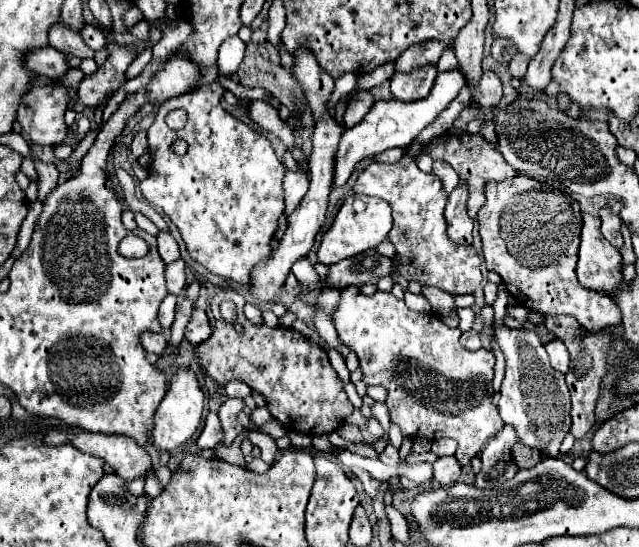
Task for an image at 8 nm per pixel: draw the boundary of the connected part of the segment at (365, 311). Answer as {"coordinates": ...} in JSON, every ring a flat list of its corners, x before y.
{"coordinates":[[356,287,342,291,340,305,334,313,334,325,344,345,352,347,360,359,364,381,368,385,384,385,388,389,386,407,390,419,400,425,402,435,418,435,426,439,452,437,458,441,456,457,462,467,470,465,470,459,504,427,498,409,492,405,492,377,494,377,494,355,486,349,468,351,460,345,460,329,444,325,438,313,414,313,404,301,398,301,392,293,376,291,374,295,360,295]]}

